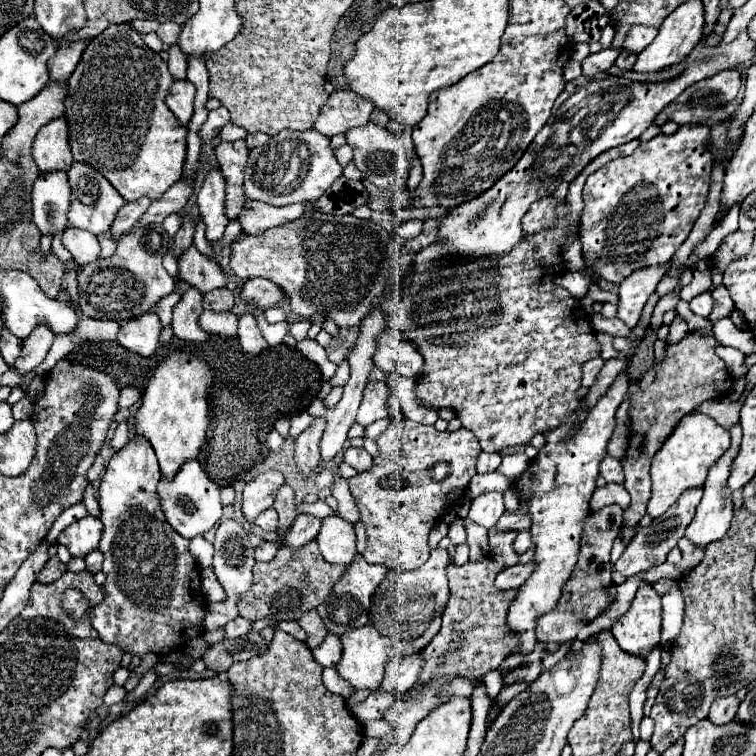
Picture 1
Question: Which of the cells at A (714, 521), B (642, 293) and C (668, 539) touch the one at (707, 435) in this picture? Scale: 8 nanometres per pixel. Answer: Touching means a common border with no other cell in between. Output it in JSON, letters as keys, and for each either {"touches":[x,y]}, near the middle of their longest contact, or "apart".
{"A":{"touches":[720,457]},"B":"apart","C":{"touches":[676,500]}}

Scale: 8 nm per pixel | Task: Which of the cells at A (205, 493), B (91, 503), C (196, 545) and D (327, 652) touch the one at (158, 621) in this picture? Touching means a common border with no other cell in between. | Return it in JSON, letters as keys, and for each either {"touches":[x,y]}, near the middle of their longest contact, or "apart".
{"A":{"touches":[164,513]},"B":{"touches":[99,507]},"C":{"touches":[192,555]},"D":"apart"}

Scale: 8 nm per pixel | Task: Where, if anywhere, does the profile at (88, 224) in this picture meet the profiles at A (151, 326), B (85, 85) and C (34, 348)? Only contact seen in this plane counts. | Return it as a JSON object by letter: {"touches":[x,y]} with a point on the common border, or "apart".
{"A":"apart","B":{"touches":[102,176]},"C":"apart"}

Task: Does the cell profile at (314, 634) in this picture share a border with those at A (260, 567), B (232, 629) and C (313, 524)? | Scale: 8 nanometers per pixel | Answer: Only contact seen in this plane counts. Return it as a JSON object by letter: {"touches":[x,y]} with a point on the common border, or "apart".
{"A":{"touches":[305,612]},"B":"apart","C":"apart"}

